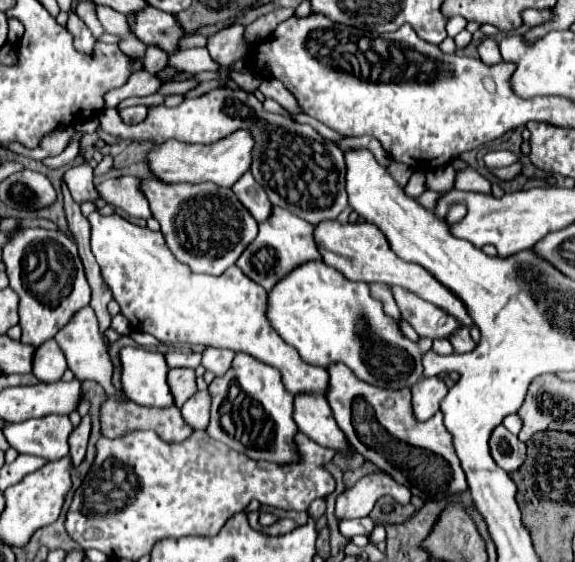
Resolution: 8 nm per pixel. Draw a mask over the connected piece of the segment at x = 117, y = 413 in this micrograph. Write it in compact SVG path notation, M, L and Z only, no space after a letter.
M106 400L100 412L100 422L102 434L108 438L120 436L132 428L154 430L164 442L184 442L194 434L194 428L184 422L176 406L172 406L172 410L152 410L136 406L134 402L120 404L116 400Z

